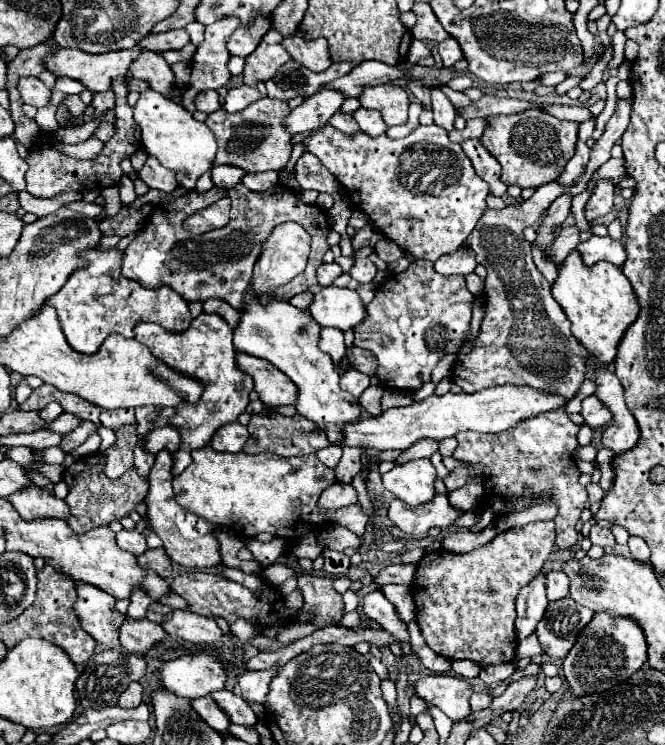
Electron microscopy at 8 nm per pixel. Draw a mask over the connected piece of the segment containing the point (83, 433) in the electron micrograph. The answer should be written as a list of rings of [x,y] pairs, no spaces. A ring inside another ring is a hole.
[[[85,421],[85,425],[81,425],[81,427],[77,427],[75,431],[71,431],[71,433],[67,433],[65,437],[63,437],[63,441],[61,441],[61,445],[59,445],[59,449],[67,455],[67,453],[71,453],[73,449],[77,449],[93,431],[95,431],[97,427],[93,425],[93,423],[89,423],[89,421]]]

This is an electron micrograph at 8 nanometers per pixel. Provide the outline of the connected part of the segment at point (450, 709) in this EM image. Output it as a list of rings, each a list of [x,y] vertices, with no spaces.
[[[429,675],[415,681],[415,695],[427,701],[427,705],[439,707],[453,721],[471,715],[471,693],[471,685],[465,679],[453,675]]]

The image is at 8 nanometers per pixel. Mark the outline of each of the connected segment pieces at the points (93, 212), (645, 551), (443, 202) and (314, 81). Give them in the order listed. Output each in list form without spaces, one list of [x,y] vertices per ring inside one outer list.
[[[77,201],[77,203],[71,203],[71,205],[67,205],[67,207],[69,207],[69,209],[75,209],[75,211],[79,211],[79,213],[85,213],[87,217],[99,217],[101,211],[103,211],[101,205],[97,205],[97,203],[85,203],[85,201]]]
[[[629,537],[629,551],[633,559],[643,563],[649,561],[649,545],[641,537]]]
[[[325,125],[301,143],[307,153],[313,153],[335,175],[349,201],[367,213],[373,225],[411,257],[437,261],[441,255],[457,251],[487,209],[487,183],[475,173],[461,145],[451,143],[447,131],[439,125],[419,125],[403,139],[389,139],[387,135],[369,137],[363,131],[357,131],[355,137],[345,137],[345,133]]]
[[[289,61],[285,63],[277,75],[273,79],[269,79],[265,83],[267,87],[267,95],[273,99],[293,99],[293,97],[311,97],[313,93],[317,93],[317,89],[337,77],[343,77],[345,73],[349,73],[355,65],[345,63],[333,63],[327,71],[323,73],[313,73],[305,67],[301,67],[297,61]]]

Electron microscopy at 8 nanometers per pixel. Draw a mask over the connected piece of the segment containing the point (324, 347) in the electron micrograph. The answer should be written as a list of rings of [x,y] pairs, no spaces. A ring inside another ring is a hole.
[[[321,329],[321,351],[329,353],[333,361],[339,361],[345,351],[343,343],[343,333],[339,329]]]

